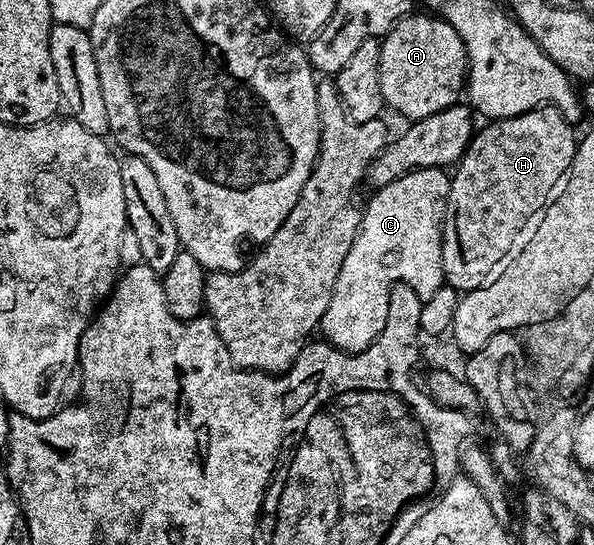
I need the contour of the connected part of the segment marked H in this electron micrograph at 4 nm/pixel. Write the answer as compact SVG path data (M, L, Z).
M537 106L513 118L489 121L473 133L466 152L454 167L456 175L451 175L448 184L448 207L444 213L440 243L444 280L449 287L452 285L456 292L477 290L491 282L505 265L504 257L517 249L520 233L524 229L527 231L533 219L552 201L572 167L578 141L578 134L572 130L575 130L573 123L567 122L553 106Z

